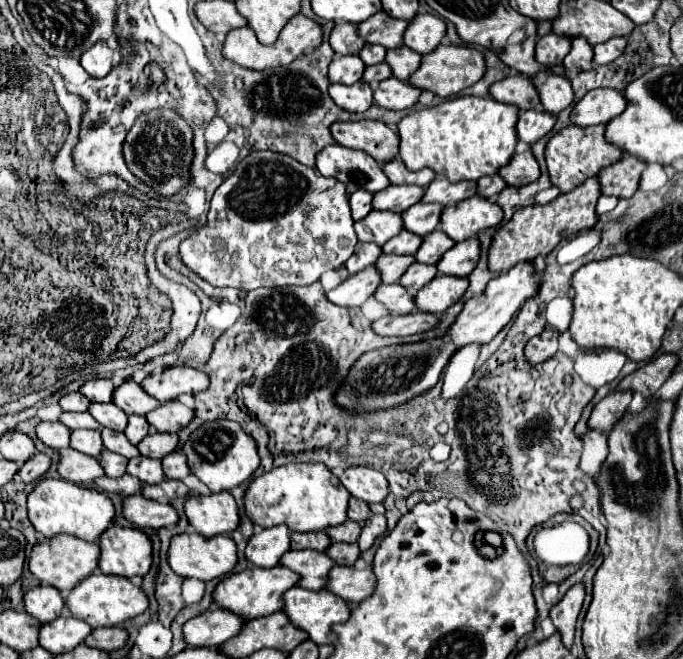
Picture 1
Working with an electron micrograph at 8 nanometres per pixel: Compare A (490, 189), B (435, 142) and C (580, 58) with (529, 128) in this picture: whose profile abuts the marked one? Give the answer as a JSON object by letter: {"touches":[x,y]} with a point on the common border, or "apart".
{"A":"apart","B":{"touches":[516,124]},"C":"apart"}

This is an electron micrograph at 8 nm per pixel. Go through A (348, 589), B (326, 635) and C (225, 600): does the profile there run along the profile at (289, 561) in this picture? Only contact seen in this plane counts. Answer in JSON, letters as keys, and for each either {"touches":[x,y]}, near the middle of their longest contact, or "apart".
{"A":{"touches":[328,576]},"B":{"touches":[309,589]},"C":{"touches":[292,570]}}

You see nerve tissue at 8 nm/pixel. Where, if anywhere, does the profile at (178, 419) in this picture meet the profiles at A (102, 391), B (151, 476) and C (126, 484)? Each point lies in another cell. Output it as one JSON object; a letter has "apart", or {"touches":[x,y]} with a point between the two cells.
{"A":"apart","B":"apart","C":"apart"}

